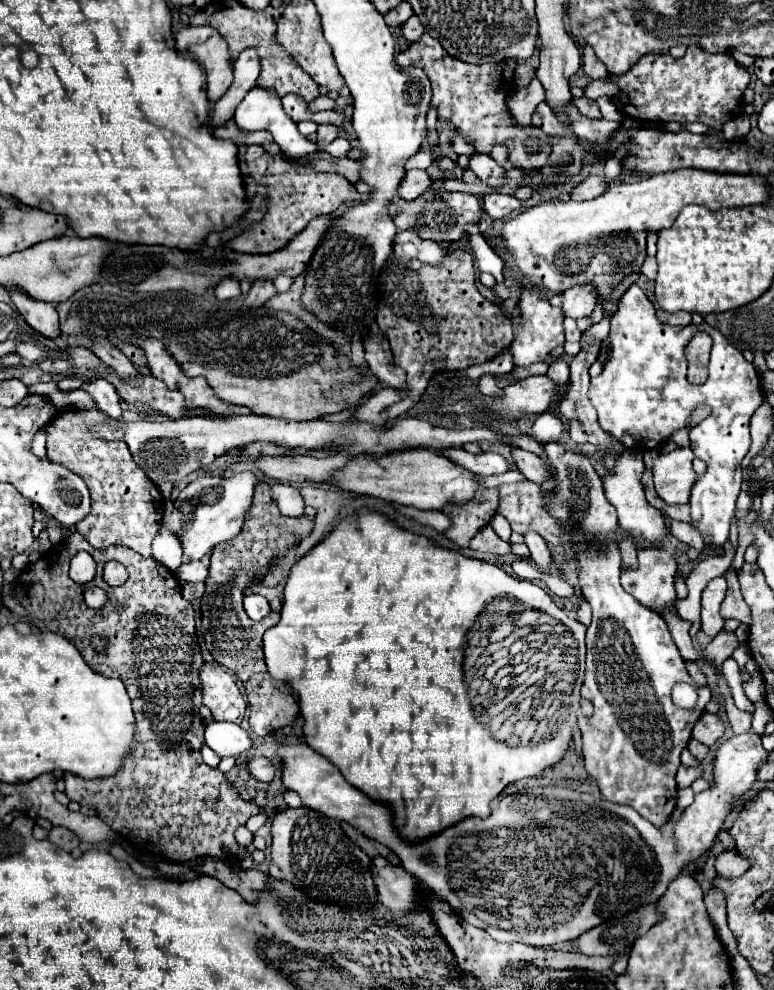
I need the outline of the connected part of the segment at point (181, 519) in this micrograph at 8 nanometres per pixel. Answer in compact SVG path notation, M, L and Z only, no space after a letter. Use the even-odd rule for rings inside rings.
M239 472L233 478L215 478L215 476L201 476L191 482L173 504L173 512L165 518L169 530L179 538L183 548L183 558L187 560L201 560L215 544L235 538L243 528L243 514L247 512L253 488L257 484L257 474L253 472Z

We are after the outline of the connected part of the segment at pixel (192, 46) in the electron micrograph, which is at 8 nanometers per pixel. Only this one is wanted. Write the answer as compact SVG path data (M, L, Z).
M185 26L175 36L177 48L191 52L207 72L207 96L215 104L233 82L233 66L227 42L211 26Z

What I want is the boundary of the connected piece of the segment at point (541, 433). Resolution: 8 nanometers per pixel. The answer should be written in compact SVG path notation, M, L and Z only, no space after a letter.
M543 412L535 422L533 422L533 428L531 428L531 436L535 436L541 444L547 444L547 442L559 442L559 432L561 432L561 420Z

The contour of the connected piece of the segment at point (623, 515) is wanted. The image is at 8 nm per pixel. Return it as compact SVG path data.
M627 452L615 460L615 466L611 470L607 470L607 474L603 476L603 484L605 484L607 500L617 510L619 526L627 534L631 534L635 540L645 540L645 544L653 544L653 542L665 538L667 526L665 526L663 514L657 508L649 506L649 502L645 500L645 492L643 492L643 484L641 484L643 472L645 472L645 466L643 466L641 452L631 452L631 454Z

